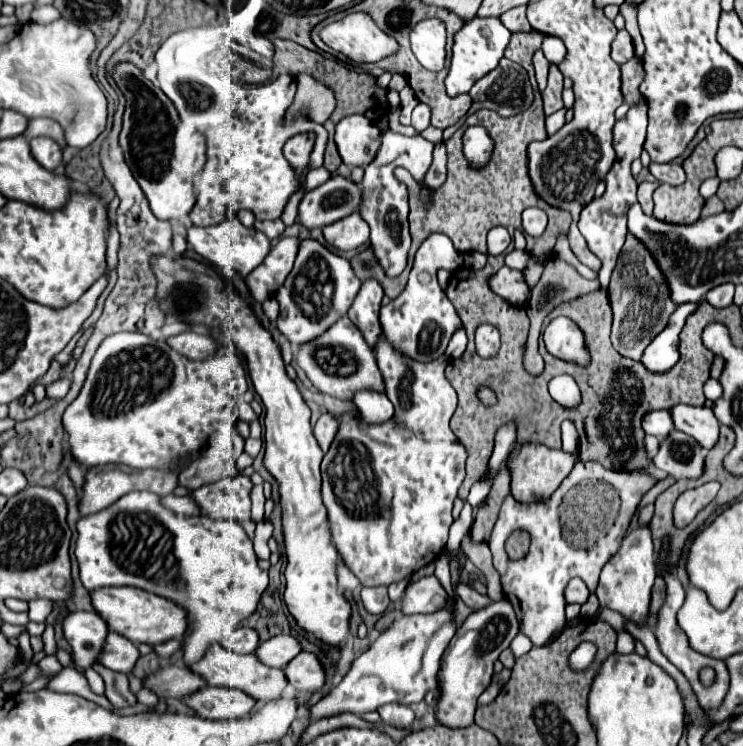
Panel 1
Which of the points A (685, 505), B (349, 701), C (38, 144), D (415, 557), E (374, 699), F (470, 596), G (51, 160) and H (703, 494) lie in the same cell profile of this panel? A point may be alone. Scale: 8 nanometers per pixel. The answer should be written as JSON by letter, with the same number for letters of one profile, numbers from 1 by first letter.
{"A":1,"B":2,"C":3,"D":4,"E":2,"F":5,"G":3,"H":1}

